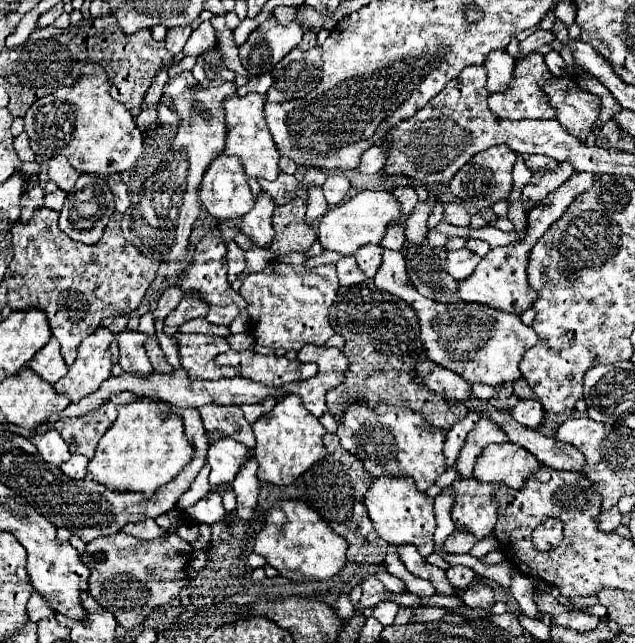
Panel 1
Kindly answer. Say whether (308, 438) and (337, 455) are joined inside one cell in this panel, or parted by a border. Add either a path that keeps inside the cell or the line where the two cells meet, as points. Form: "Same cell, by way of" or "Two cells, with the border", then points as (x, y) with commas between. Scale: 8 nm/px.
Two cells, with the border (294, 483), (314, 463), (317, 463), (326, 456), (327, 451), (325, 444), (323, 444), (323, 436), (327, 432)

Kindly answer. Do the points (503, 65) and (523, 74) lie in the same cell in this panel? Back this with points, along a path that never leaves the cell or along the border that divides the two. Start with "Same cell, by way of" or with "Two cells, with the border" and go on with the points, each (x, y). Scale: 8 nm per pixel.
Two cells, with the border (489, 94), (495, 92), (504, 92), (508, 88), (510, 81), (512, 81), (513, 79), (515, 64)

